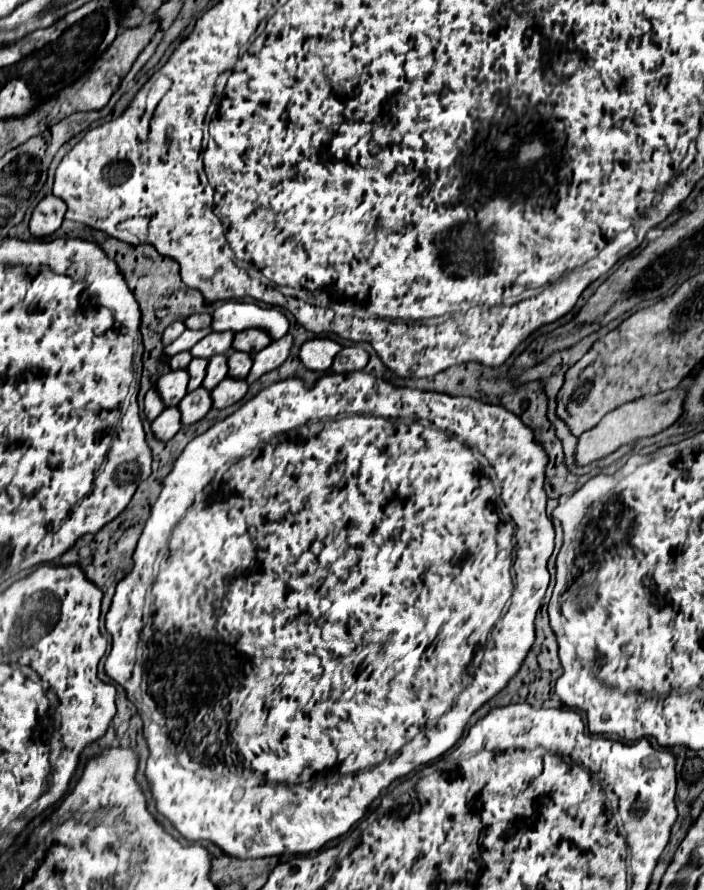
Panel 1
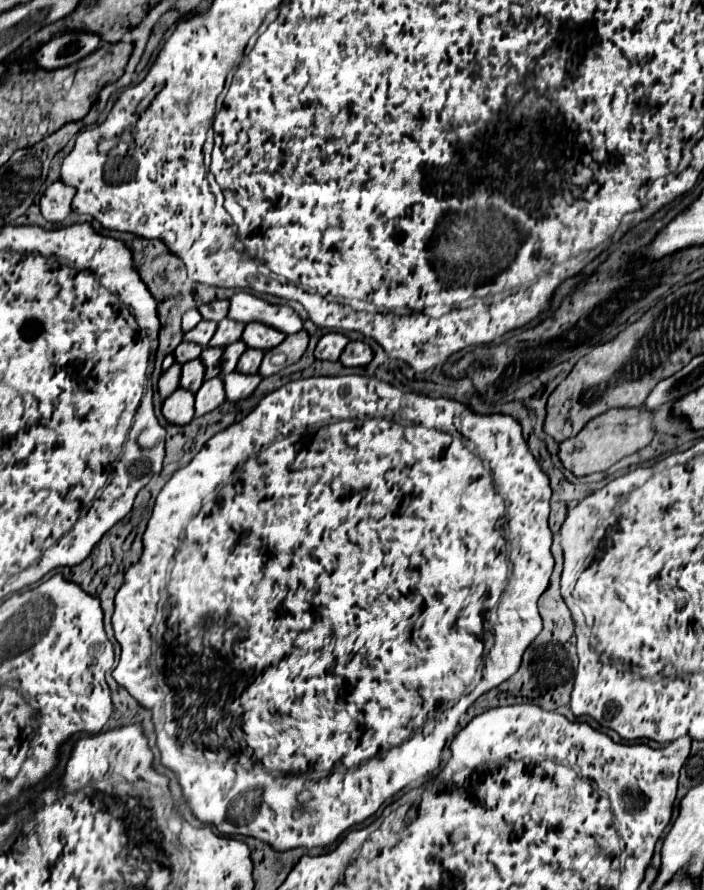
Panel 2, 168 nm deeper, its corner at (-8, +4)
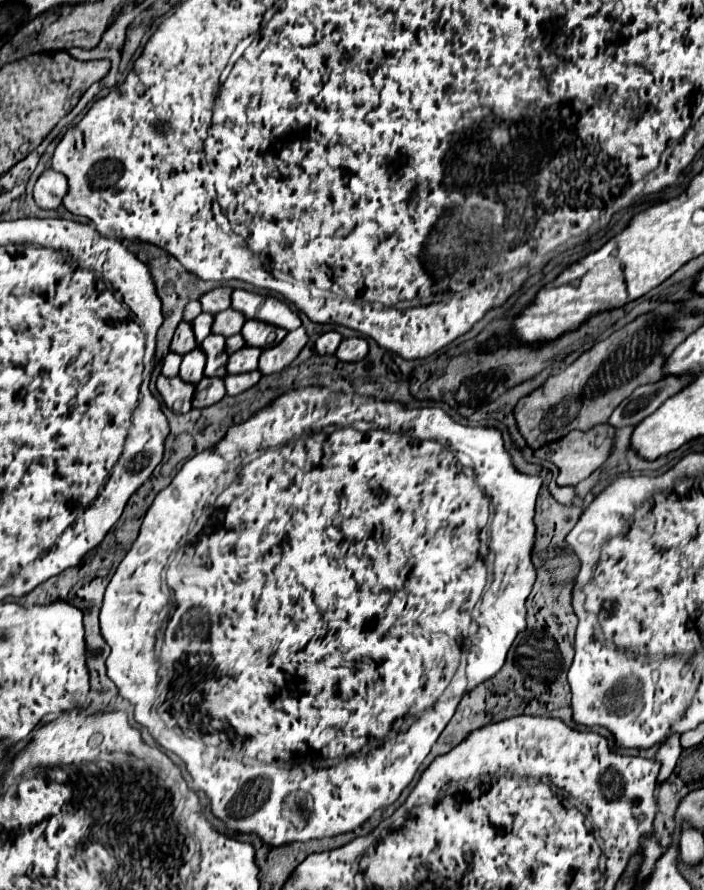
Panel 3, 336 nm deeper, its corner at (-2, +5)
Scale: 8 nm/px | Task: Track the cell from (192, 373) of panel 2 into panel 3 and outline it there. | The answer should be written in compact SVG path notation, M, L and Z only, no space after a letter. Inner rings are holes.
M200 347L186 353L180 365L180 379L196 385L204 377L204 361L206 361L206 355L200 351Z

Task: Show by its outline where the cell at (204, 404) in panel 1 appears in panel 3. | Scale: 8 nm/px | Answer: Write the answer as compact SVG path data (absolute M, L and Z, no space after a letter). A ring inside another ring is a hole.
M204 377L194 391L194 399L192 399L192 407L210 407L216 401L220 401L226 395L224 391L224 381L218 377Z

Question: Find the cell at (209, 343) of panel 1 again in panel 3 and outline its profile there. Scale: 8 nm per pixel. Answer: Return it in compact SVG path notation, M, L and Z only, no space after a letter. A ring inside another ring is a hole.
M226 309L214 315L214 325L212 325L212 333L222 335L222 337L232 337L238 335L242 325L244 325L246 317L242 317L242 313L238 313L236 309Z

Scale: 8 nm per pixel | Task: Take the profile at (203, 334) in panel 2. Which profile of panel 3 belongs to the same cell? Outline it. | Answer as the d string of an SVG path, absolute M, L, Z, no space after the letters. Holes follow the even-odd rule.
M200 313L194 321L192 321L192 329L196 335L196 341L202 343L206 335L210 335L212 331L212 315L210 313Z

